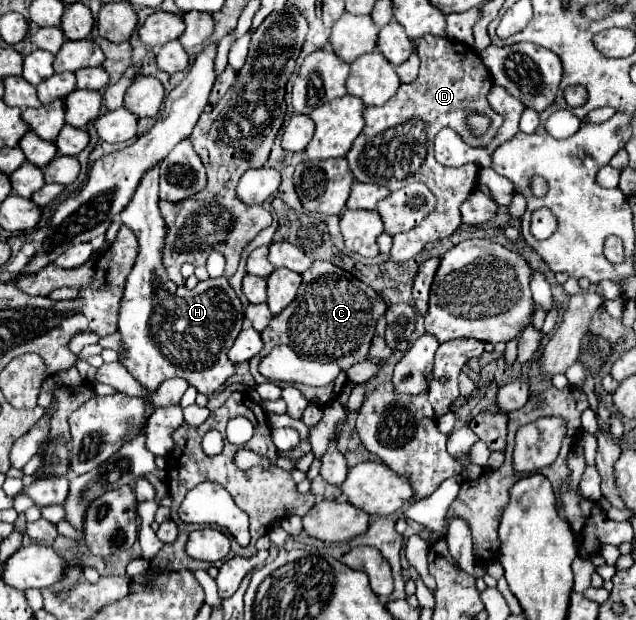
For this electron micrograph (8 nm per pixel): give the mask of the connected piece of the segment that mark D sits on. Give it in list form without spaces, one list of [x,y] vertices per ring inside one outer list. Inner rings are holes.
[[[426,34],[424,38],[418,40],[416,54],[420,56],[418,78],[410,84],[402,84],[386,104],[364,110],[366,128],[346,154],[350,170],[358,182],[380,184],[388,186],[390,190],[398,190],[408,182],[424,182],[438,200],[432,216],[428,216],[420,226],[394,236],[394,244],[390,250],[390,258],[394,262],[410,260],[428,242],[452,236],[462,224],[460,206],[478,188],[478,170],[480,170],[478,164],[446,168],[436,162],[434,158],[436,134],[442,128],[452,128],[462,136],[462,140],[468,146],[476,148],[480,140],[484,140],[486,142],[484,146],[488,146],[490,140],[496,136],[496,130],[504,122],[504,118],[500,118],[500,114],[496,114],[486,100],[486,94],[492,88],[492,78],[484,68],[484,64],[480,62],[480,56],[476,54],[474,48]],[[472,110],[480,110],[492,120],[492,126],[488,134],[484,134],[484,138],[472,138],[472,134],[468,134],[468,128],[464,126],[464,118]]]

